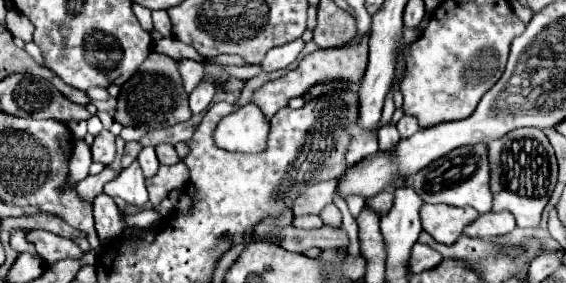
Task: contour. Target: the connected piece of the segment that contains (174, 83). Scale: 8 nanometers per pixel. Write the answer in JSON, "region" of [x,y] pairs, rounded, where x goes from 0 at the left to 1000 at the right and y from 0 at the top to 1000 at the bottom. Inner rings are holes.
{"region":[[[267,184],[263,205],[246,233],[246,247],[214,304],[200,424],[210,431],[214,445],[253,445],[260,459],[277,459],[316,431],[330,431],[341,410],[330,346],[334,339],[323,311],[313,219],[292,191]]]}

